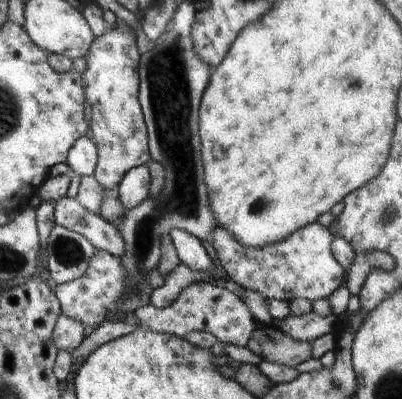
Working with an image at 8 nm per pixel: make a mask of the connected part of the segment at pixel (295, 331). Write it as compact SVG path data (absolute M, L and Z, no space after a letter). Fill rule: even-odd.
M314 311L299 316L289 316L275 322L275 327L283 334L291 336L295 340L313 342L316 338L331 333L338 323L338 318L331 313L323 317Z

